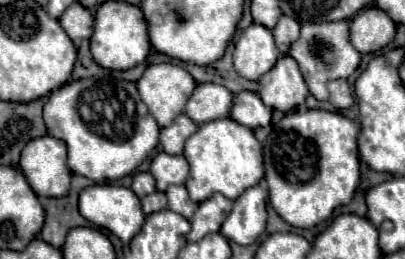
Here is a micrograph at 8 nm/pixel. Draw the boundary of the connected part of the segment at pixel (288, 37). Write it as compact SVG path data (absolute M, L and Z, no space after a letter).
M280 16L276 28L272 30L274 34L274 40L276 40L276 46L282 54L288 52L290 44L294 44L300 36L300 24L294 20L294 18L288 18L288 16Z

